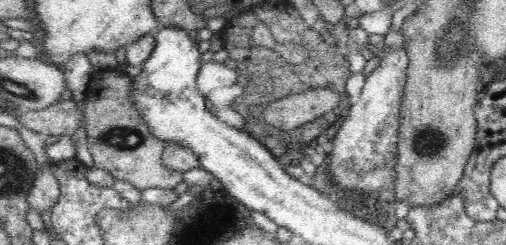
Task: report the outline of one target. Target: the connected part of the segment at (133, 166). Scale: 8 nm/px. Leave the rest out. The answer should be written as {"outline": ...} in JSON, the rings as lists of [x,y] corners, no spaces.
{"outline":[[[96,71],[88,83],[83,120],[87,132],[87,148],[94,166],[105,169],[118,181],[128,181],[138,190],[160,187],[174,189],[183,181],[184,171],[174,171],[163,166],[162,154],[166,141],[158,139],[146,125],[141,113],[128,101],[132,77],[125,72]]]}

